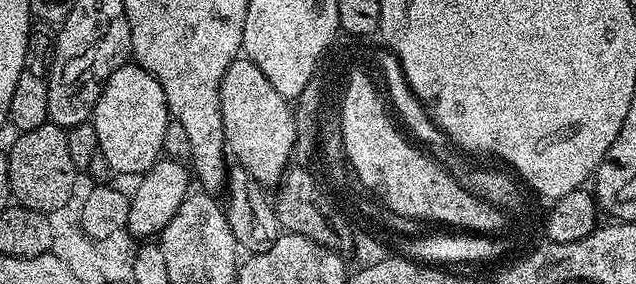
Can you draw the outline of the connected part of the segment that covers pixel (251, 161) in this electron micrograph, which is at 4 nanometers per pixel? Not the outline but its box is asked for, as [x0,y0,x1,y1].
[219,56,296,188]

